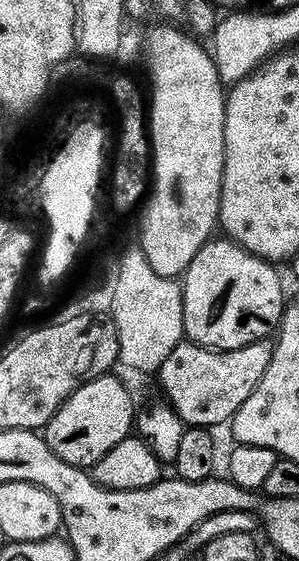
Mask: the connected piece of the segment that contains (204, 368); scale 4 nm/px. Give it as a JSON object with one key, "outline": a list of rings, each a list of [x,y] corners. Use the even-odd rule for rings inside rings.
{"outline":[[[181,341],[170,349],[170,357],[162,361],[158,378],[165,391],[166,401],[190,427],[216,429],[219,423],[227,424],[232,415],[254,393],[254,385],[262,381],[266,365],[272,360],[273,344],[268,341],[251,343],[233,351],[217,351],[201,347],[199,343]]]}

